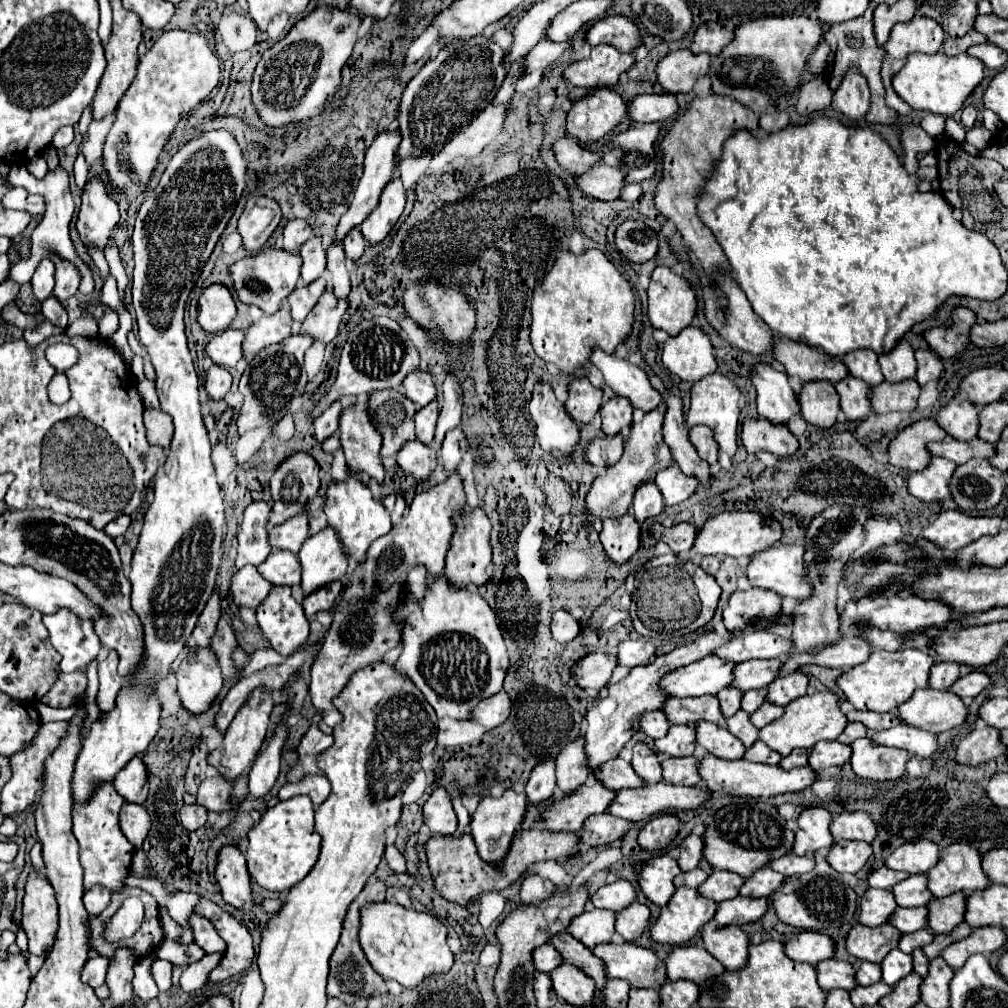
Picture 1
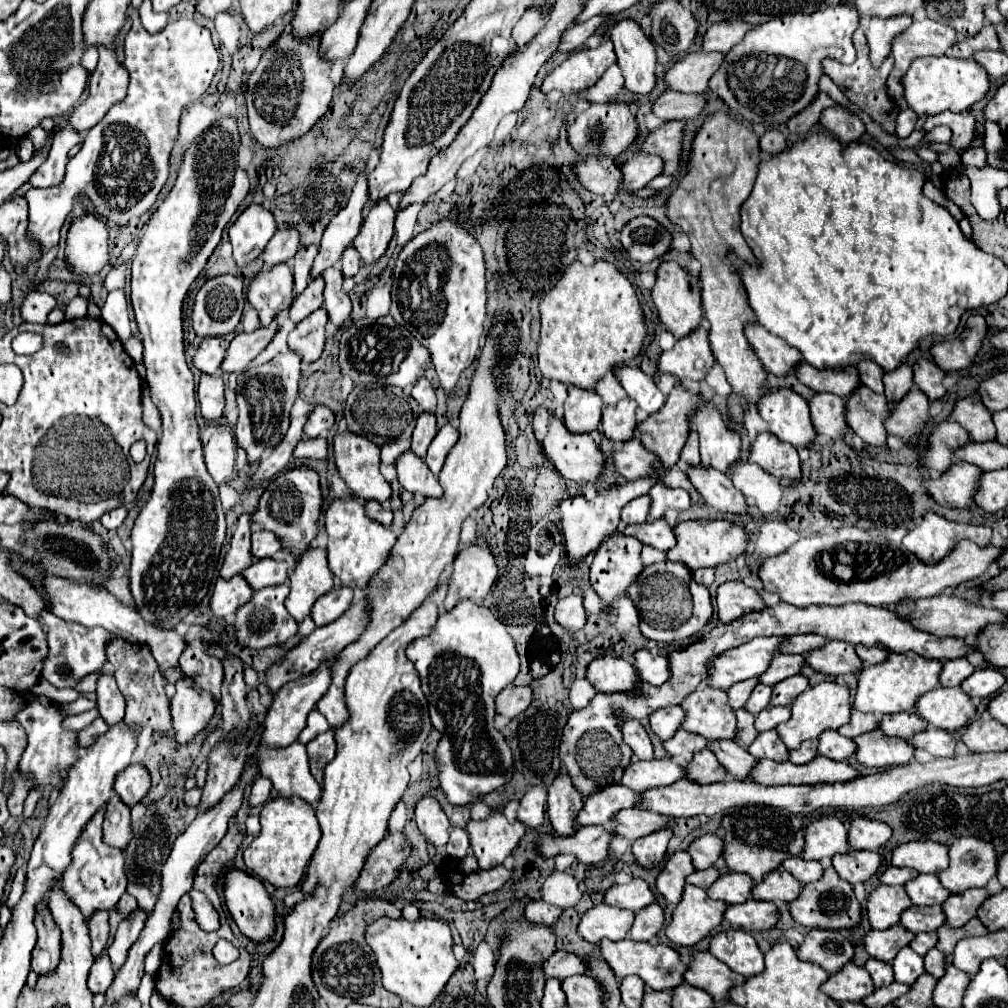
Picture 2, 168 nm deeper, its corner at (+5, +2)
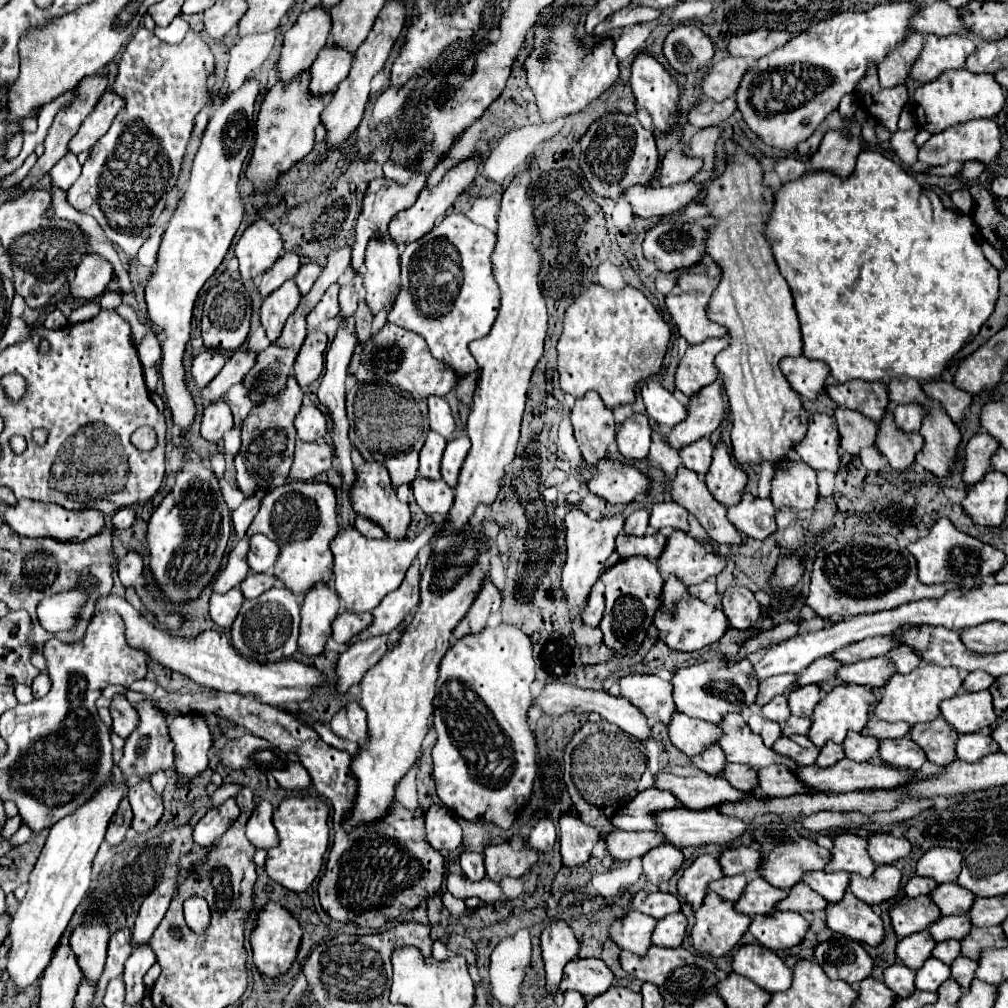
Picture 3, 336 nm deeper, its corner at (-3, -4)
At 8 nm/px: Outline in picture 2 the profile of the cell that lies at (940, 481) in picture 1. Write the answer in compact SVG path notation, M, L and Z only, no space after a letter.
M958 460L938 480L928 478L924 486L930 498L934 498L938 504L950 506L950 508L964 508L972 504L972 494L978 486L980 474L982 470L978 466Z

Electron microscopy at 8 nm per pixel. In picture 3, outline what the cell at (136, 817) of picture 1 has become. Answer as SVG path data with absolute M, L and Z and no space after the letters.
M124 798L116 810L116 814L112 816L110 824L108 824L108 832L106 832L106 842L110 846L116 846L124 840L128 828L130 828L130 822L132 822L132 808L130 808L130 802L128 798Z

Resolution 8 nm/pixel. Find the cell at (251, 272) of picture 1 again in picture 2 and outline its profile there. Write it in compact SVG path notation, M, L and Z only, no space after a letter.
M278 264L268 270L260 270L250 278L246 298L258 310L262 326L268 326L278 310L286 310L294 298L292 270L288 264Z

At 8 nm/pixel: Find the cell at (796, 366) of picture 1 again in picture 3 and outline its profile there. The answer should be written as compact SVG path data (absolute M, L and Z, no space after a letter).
M850 380L838 386L826 386L826 394L838 404L850 410L864 414L866 418L874 420L876 424L882 422L886 408L890 406L888 400L888 386L882 382L864 382L864 380Z

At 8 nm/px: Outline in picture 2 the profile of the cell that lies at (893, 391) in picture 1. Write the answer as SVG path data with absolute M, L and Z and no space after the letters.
M914 386L914 390L910 390L910 394L902 398L902 402L894 402L890 406L892 414L886 418L886 430L916 444L916 436L930 418L926 394L922 394L922 390Z

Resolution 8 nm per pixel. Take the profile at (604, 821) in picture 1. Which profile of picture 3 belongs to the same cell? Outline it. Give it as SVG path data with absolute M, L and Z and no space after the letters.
M672 808L658 814L658 832L666 836L666 840L674 846L702 846L702 844L730 844L736 838L740 838L746 830L750 830L750 824L736 816L726 816L718 808L706 808L706 810L690 810L690 808Z

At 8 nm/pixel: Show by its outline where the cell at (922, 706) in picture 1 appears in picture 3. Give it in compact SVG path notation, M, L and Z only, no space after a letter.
M988 690L982 692L960 692L950 700L940 704L940 714L948 724L952 724L958 734L970 734L984 728L990 728L996 720L992 694Z

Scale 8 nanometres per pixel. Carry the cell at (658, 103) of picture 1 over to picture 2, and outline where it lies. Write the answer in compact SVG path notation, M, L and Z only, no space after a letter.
M666 90L660 98L656 98L652 106L652 114L662 120L698 118L698 114L704 108L704 102L706 100L702 94L684 94L684 92Z

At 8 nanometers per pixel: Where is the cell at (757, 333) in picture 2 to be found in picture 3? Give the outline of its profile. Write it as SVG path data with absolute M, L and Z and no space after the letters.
M796 356L796 358L784 358L780 364L782 364L782 372L786 374L792 388L808 400L816 400L818 394L828 384L830 368L826 368L826 364L822 364L818 360L810 360L806 356Z

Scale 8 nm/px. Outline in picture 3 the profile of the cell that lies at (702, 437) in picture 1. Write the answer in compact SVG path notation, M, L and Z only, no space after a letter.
M700 438L694 444L680 448L680 456L682 456L686 468L694 470L700 478L704 478L712 464L712 450L714 450L714 446L712 446L710 438Z

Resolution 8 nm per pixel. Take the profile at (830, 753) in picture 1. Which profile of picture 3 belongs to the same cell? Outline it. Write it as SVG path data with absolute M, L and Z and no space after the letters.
M848 732L842 746L846 750L846 758L858 762L868 762L878 752L878 740L874 736L864 736L860 732Z

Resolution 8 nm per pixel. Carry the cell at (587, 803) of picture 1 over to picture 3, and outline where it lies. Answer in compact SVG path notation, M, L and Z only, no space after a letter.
M656 786L640 792L624 806L612 820L614 828L620 830L656 830L654 816L662 810L670 810L678 806L680 800L666 790L658 790Z

